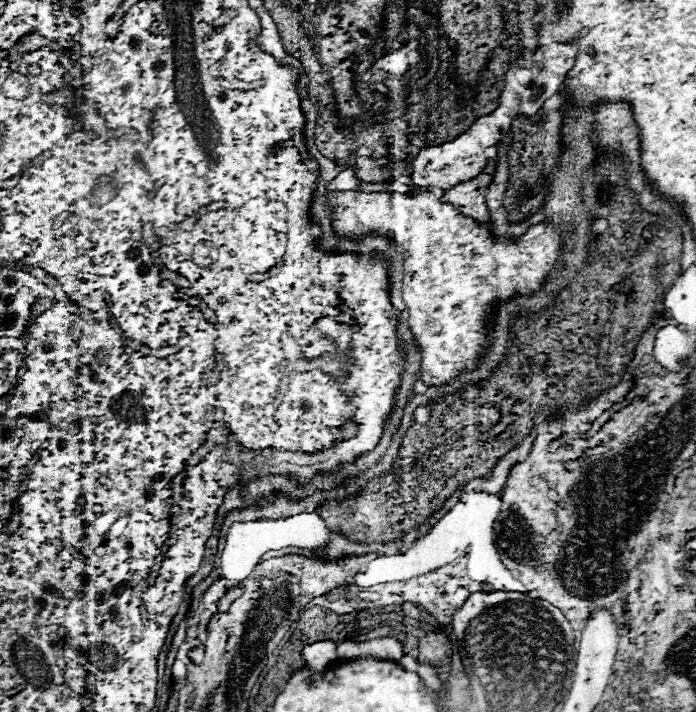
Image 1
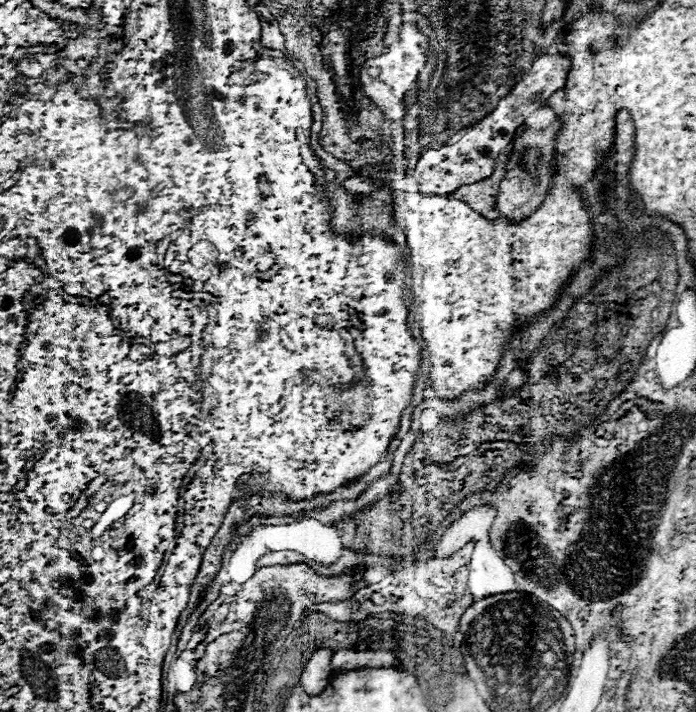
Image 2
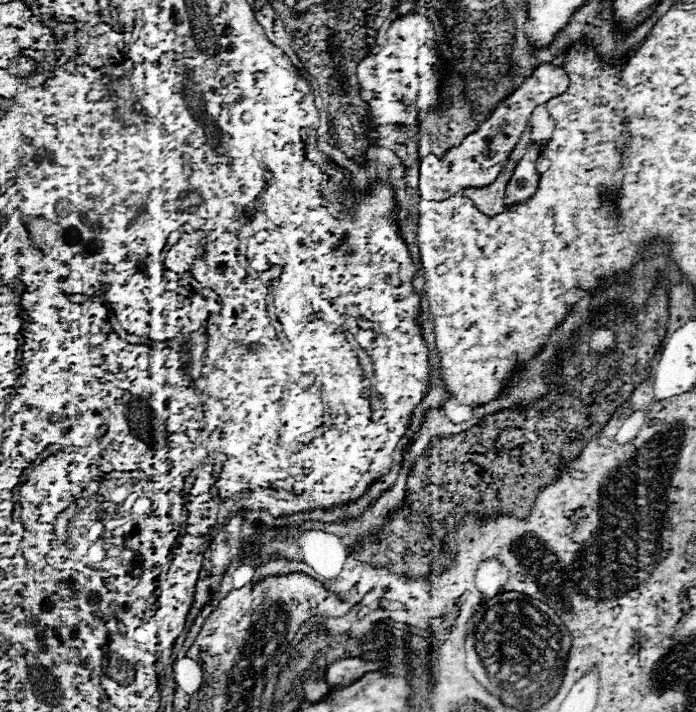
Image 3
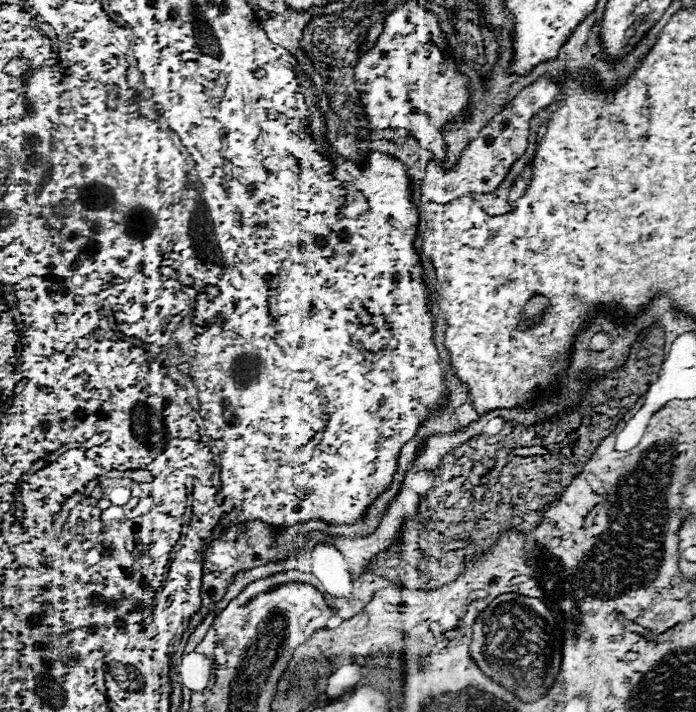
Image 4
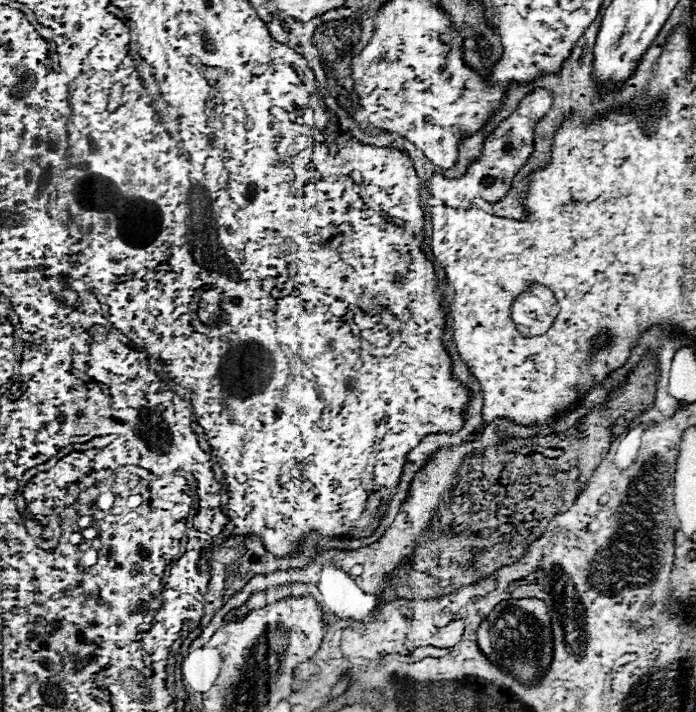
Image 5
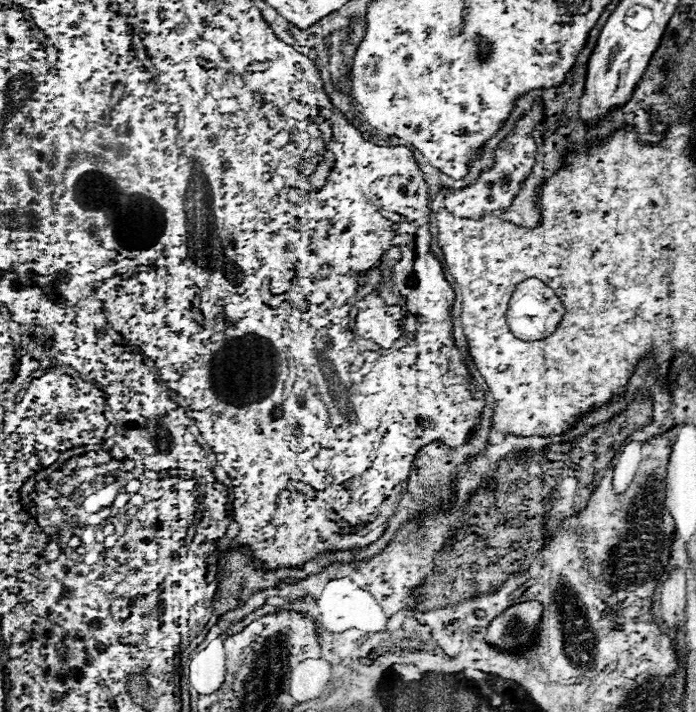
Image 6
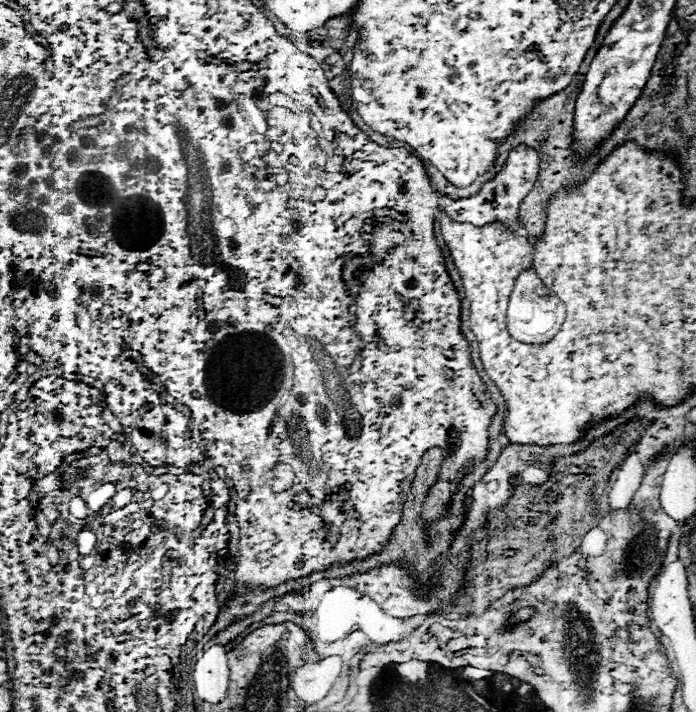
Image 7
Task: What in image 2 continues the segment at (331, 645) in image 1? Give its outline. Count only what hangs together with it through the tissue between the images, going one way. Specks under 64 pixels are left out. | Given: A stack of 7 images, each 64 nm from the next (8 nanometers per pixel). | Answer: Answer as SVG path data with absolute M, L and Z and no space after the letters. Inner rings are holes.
M316 648L306 664L304 674L300 676L300 682L308 694L320 694L330 678L330 660L332 650L330 648Z

